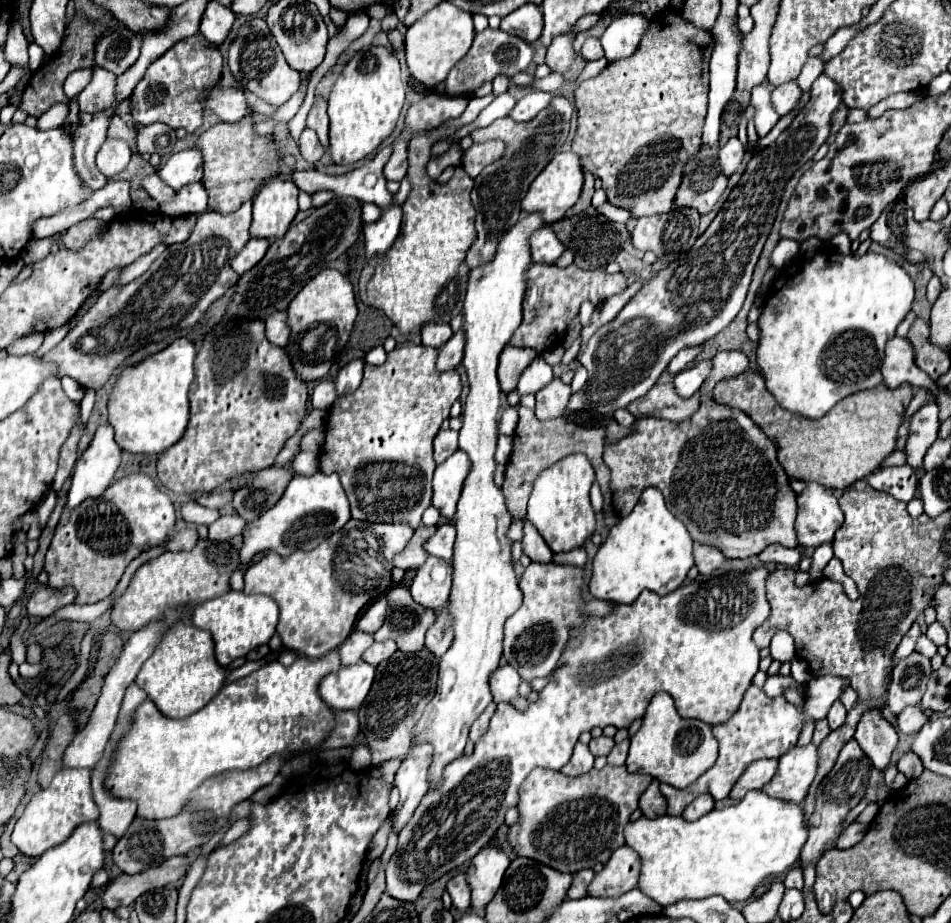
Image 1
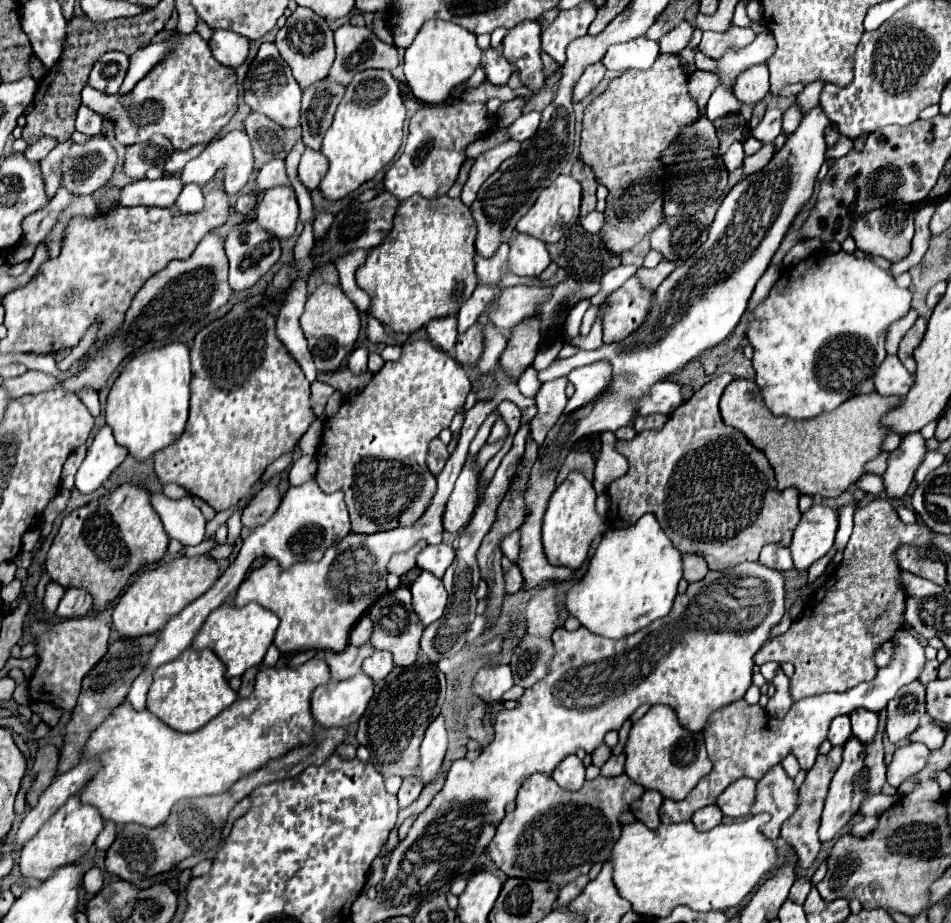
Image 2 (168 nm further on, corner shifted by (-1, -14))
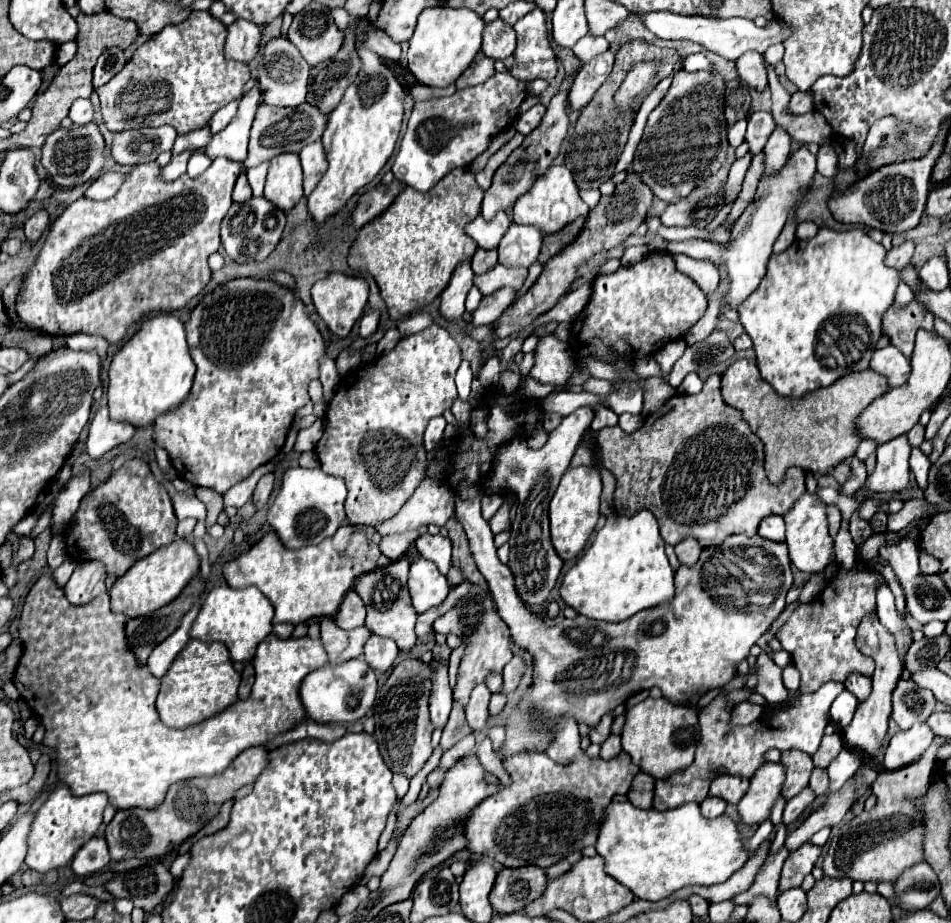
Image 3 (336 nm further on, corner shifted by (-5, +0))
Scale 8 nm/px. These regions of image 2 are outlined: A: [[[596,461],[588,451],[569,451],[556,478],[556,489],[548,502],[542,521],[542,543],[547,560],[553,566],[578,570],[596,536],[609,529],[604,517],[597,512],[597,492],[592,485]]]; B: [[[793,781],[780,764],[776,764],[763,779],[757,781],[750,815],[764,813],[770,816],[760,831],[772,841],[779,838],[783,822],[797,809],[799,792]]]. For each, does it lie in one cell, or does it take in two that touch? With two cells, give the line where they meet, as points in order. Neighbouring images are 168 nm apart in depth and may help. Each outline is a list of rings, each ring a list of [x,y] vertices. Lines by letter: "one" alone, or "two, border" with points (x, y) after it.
A: two, border (591, 482), (579, 471), (571, 471), (557, 484)
B: one

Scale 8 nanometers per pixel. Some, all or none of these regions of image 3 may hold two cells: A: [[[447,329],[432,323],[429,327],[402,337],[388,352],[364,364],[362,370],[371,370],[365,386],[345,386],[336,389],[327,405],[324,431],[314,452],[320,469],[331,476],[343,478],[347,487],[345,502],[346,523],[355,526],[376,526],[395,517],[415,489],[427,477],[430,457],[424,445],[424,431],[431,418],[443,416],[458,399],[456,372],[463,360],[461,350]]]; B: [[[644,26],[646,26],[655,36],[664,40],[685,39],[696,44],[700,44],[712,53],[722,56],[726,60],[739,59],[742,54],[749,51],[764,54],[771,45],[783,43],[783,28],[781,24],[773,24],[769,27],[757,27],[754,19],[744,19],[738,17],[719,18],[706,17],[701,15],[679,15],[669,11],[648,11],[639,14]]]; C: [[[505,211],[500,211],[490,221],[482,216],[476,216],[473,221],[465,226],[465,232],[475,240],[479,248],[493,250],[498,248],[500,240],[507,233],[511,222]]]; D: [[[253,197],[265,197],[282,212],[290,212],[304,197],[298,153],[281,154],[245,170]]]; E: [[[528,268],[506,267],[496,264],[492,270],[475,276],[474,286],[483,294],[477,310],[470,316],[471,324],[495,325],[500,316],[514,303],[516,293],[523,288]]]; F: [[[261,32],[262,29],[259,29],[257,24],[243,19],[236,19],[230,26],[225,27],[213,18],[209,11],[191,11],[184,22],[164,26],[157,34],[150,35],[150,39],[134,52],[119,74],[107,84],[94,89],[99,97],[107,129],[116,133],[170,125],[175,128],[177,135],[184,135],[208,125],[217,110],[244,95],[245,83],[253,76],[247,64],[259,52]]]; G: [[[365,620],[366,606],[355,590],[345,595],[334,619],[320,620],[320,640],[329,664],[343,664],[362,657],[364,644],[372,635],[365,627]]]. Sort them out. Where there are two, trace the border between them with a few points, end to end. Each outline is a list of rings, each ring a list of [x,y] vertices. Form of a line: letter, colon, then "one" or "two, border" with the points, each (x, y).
A: one
B: one
C: one
D: two, border (270, 161), (263, 183), (262, 196)
E: two, border (516, 292), (512, 288), (502, 287), (484, 297)
F: two, border (226, 27), (223, 53), (230, 59), (247, 63)
G: two, border (334, 619), (334, 623), (342, 629), (353, 629), (364, 625)

